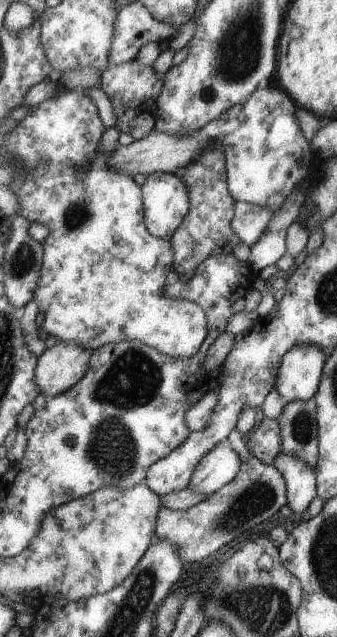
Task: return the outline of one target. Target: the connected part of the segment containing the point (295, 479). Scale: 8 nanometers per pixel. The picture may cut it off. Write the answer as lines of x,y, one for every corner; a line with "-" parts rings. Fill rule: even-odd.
280,452
272,465
284,475
285,485
289,487
289,507
293,514
304,512
317,495
314,466
286,452

